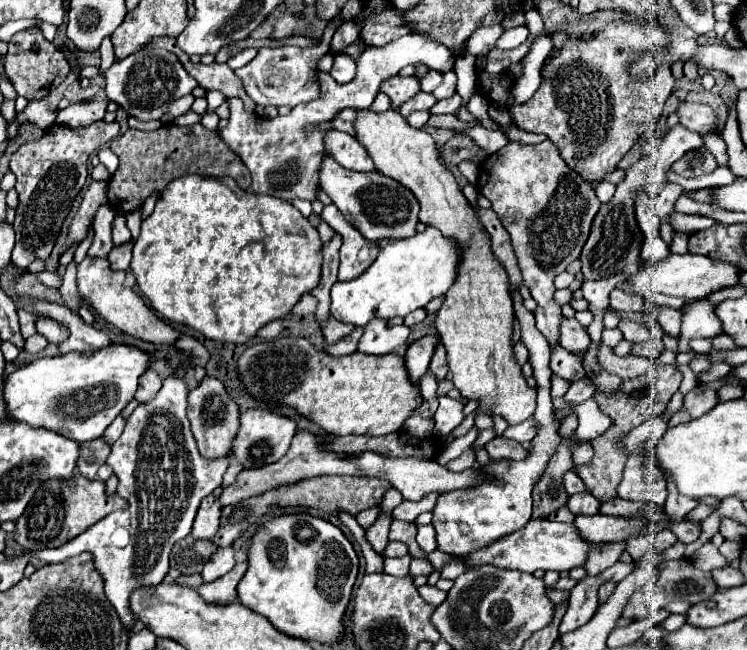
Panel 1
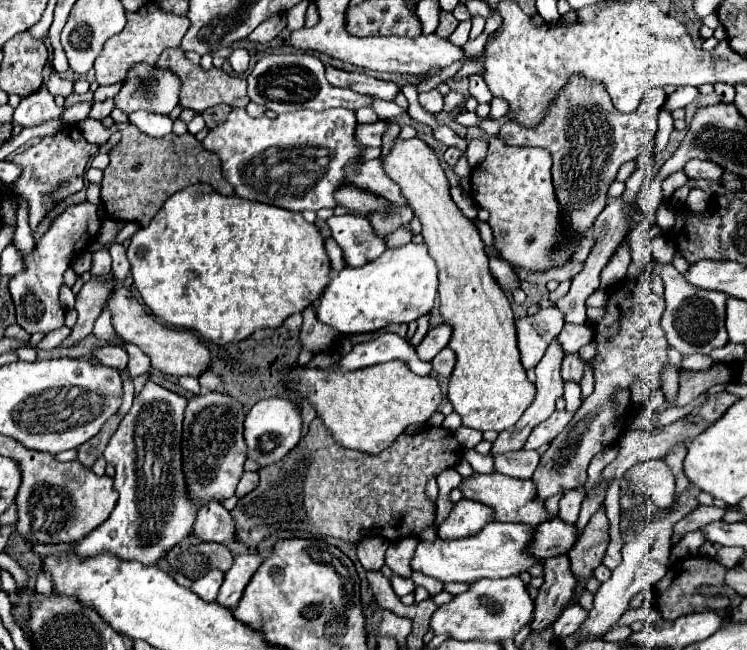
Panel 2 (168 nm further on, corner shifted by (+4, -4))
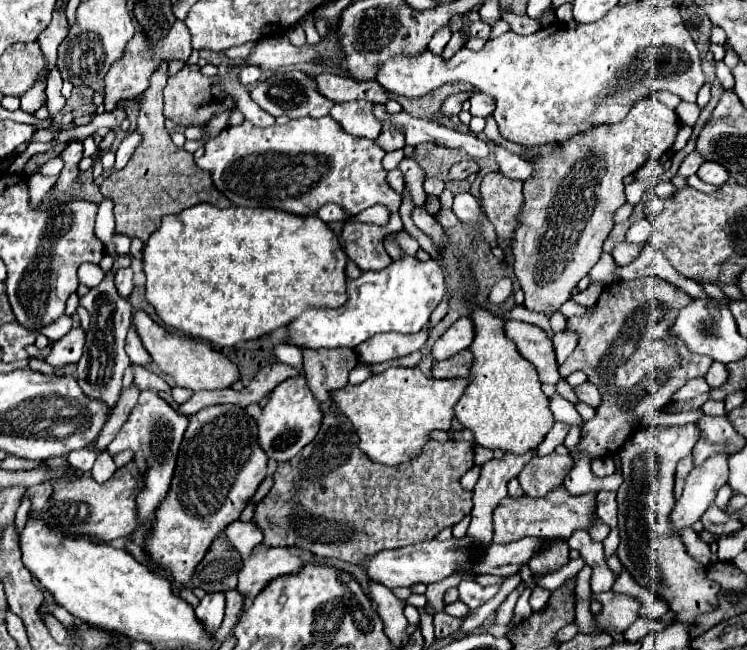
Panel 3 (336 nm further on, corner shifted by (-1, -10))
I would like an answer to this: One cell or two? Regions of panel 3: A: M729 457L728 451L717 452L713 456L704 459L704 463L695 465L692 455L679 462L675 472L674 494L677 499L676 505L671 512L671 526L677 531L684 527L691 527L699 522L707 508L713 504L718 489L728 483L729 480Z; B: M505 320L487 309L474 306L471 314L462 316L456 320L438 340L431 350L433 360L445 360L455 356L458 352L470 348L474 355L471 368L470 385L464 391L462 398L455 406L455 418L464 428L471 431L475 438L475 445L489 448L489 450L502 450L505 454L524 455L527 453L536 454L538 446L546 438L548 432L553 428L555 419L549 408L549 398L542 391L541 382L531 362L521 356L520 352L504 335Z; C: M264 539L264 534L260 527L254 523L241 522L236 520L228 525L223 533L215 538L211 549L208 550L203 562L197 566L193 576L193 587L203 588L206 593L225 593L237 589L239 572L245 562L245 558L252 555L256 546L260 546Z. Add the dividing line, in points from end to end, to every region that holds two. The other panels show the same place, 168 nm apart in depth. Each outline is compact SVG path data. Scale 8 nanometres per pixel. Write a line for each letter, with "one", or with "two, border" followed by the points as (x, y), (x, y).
A: two, border (694, 464), (685, 477), (682, 493), (677, 499)
B: two, border (470, 314), (474, 327), (474, 337), (469, 347)
C: two, border (222, 534), (232, 546), (244, 558)

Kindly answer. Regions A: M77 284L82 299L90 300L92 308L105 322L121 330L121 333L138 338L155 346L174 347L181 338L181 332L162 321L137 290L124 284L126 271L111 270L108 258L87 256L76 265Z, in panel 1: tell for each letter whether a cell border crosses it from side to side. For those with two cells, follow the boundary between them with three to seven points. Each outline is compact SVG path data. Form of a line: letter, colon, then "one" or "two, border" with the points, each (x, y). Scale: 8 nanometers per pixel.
A: one

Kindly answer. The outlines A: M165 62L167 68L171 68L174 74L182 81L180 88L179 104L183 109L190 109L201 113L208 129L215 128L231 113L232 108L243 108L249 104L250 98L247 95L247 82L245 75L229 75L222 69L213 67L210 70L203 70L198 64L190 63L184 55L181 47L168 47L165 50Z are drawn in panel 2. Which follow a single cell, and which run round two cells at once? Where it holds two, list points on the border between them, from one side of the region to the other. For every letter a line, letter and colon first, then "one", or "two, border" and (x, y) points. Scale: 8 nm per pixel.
A: two, border (232, 107), (222, 102), (206, 108), (201, 113)

